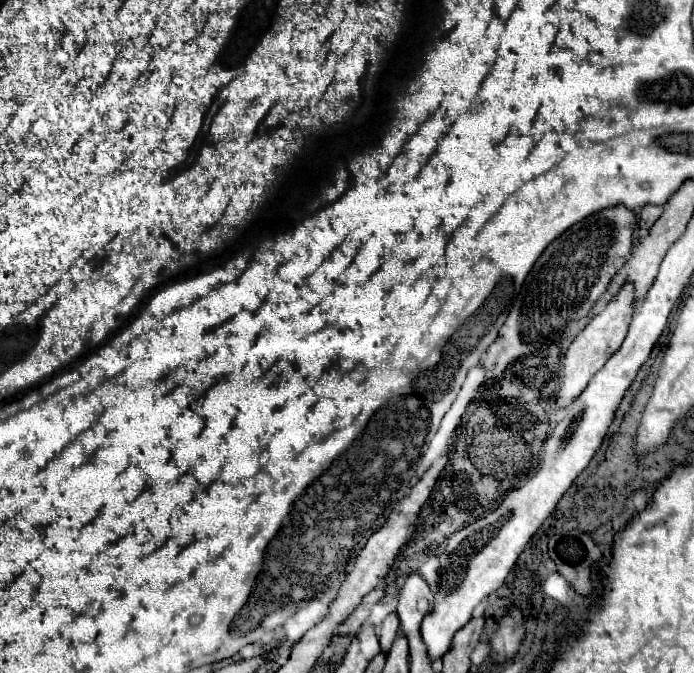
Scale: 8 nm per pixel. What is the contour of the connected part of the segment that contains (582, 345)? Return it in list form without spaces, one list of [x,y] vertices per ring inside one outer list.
[[[626,282],[618,294],[606,304],[606,308],[602,312],[598,312],[588,324],[586,328],[574,338],[574,342],[570,344],[570,348],[566,350],[564,356],[564,366],[562,366],[562,374],[560,374],[560,390],[556,396],[550,398],[550,402],[558,408],[566,408],[590,382],[590,378],[606,364],[606,358],[610,358],[610,354],[614,354],[614,350],[618,350],[618,346],[622,344],[622,338],[626,336],[626,326],[630,324],[632,312],[634,312],[634,286],[630,282]]]

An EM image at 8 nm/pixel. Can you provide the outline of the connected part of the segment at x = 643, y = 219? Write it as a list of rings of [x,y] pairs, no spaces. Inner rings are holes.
[[[646,204],[642,210],[640,210],[640,228],[650,228],[662,214],[662,206],[652,206],[652,204]]]

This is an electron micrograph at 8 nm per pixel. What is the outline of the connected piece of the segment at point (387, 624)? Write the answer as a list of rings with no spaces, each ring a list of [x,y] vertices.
[[[390,614],[384,622],[382,622],[382,630],[380,630],[380,648],[384,654],[388,654],[394,638],[398,634],[398,618],[396,614]]]

